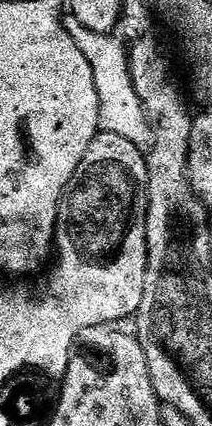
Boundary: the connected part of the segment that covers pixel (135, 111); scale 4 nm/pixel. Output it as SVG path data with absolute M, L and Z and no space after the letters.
M71 17L64 20L63 28L91 65L91 73L95 77L95 89L98 93L100 130L126 144L137 143L144 135L146 138L150 134L151 124L145 116L145 106L141 104L141 98L135 93L133 78L129 73L129 53L126 44L116 43L112 34L91 33Z

